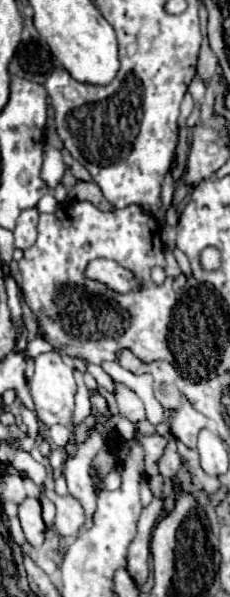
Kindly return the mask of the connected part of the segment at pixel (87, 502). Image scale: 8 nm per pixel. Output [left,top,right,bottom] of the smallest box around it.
[65,430,103,529]

